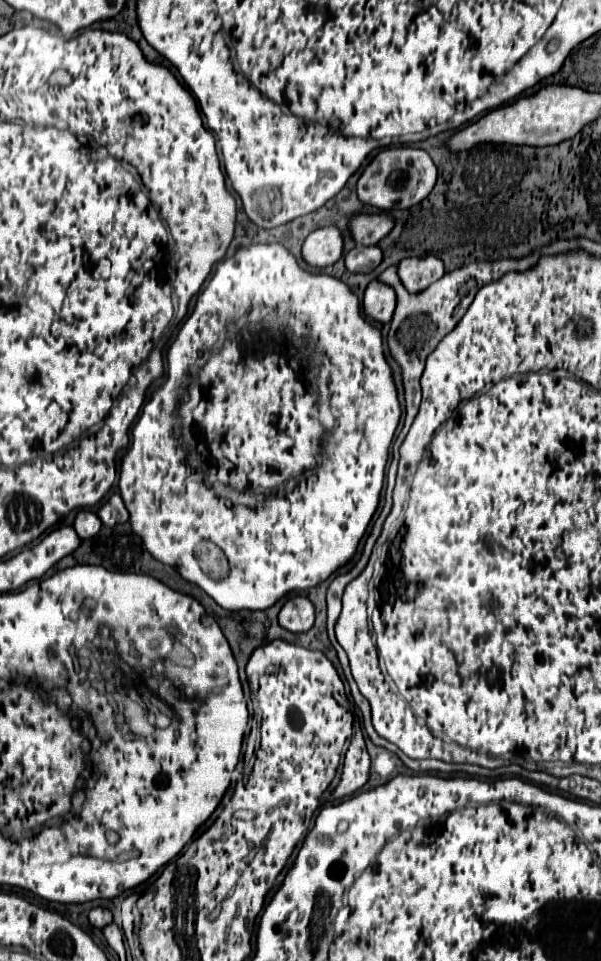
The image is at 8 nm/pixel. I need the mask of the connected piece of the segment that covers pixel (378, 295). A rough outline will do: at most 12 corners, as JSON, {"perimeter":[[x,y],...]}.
{"perimeter":[[373,280],[363,310],[377,322],[391,322],[395,290]]}

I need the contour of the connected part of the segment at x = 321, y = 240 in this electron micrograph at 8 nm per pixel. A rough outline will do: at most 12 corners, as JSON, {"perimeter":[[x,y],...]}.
{"perimeter":[[319,228],[303,244],[307,264],[325,268],[343,254],[339,228]]}

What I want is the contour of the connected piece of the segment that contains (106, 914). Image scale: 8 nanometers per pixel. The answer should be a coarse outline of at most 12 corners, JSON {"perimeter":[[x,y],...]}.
{"perimeter":[[93,908],[89,922],[95,928],[105,928],[113,922],[111,912]]}

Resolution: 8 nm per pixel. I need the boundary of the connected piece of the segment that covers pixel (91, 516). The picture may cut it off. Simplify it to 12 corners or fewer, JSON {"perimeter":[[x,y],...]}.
{"perimeter":[[91,510],[75,516],[79,538],[93,538],[101,530],[101,520]]}

